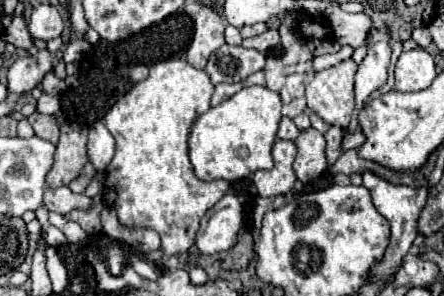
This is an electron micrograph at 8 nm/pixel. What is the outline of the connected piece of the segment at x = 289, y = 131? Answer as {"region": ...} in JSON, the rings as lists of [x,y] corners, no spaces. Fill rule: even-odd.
{"region":[[[281,118],[281,124],[279,124],[279,132],[277,132],[277,138],[285,138],[285,140],[295,140],[299,134],[295,122],[291,118]]]}

